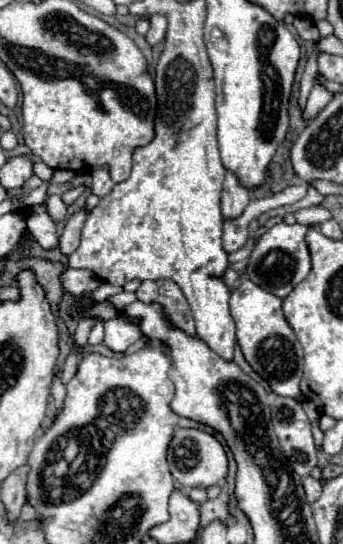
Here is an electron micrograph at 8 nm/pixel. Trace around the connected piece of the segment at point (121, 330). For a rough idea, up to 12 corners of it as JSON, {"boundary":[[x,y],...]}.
{"boundary":[[126,316],[104,322],[104,344],[126,352],[140,340],[136,320]]}

